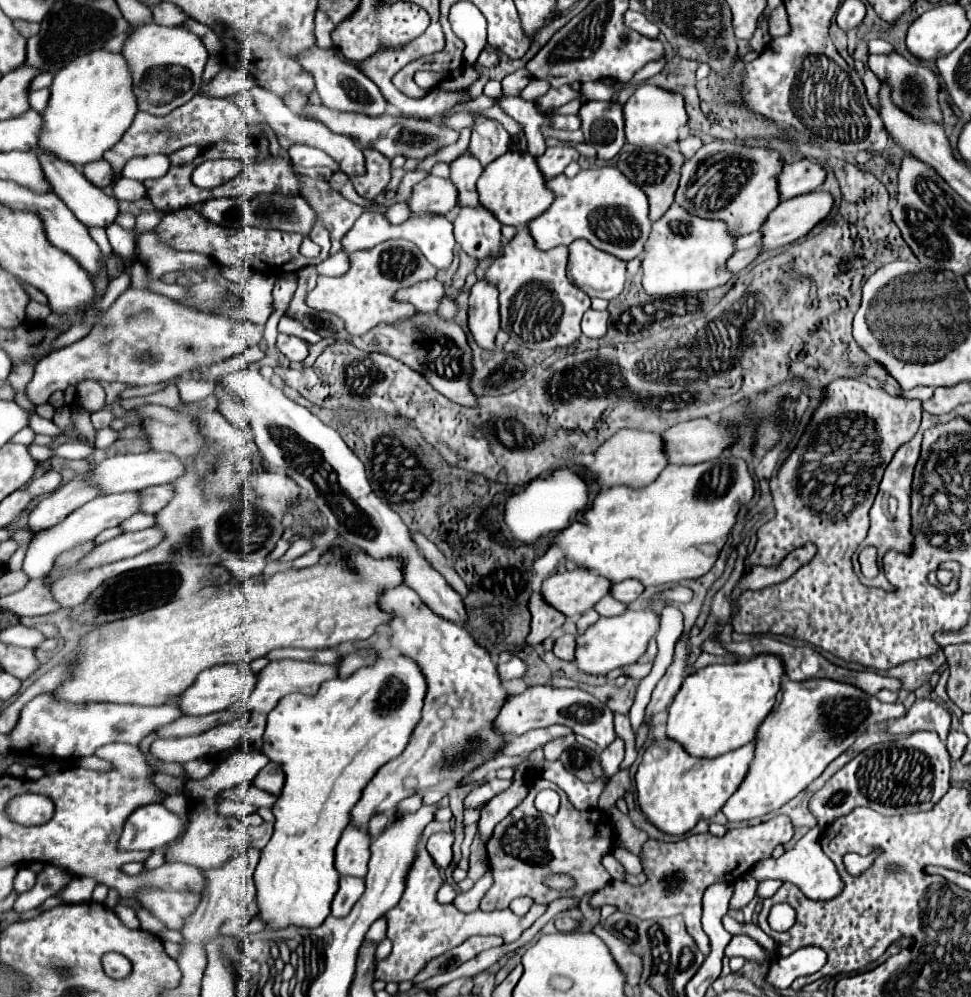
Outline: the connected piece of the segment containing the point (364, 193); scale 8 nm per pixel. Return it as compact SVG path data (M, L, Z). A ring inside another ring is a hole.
M365 149L365 175L351 177L355 191L361 197L369 197L375 199L377 195L381 195L387 187L387 183L391 181L391 159L387 159L385 155L381 155L375 149Z

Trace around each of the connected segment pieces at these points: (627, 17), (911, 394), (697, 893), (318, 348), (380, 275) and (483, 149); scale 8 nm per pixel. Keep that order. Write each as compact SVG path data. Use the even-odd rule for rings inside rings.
M625 11L623 23L625 23L629 29L635 29L639 35L645 35L645 37L651 37L651 39L655 39L655 37L659 35L657 25L651 23L651 21L647 21L645 15L635 13L635 11Z
M919 386L909 391L903 392L903 396L908 399L918 399L921 402L930 399L933 396L934 388Z
M779 815L769 819L767 823L759 823L753 827L729 829L723 837L701 833L675 843L649 839L643 845L643 873L647 875L647 881L639 887L631 887L629 883L621 883L621 881L611 881L607 883L607 887L599 889L599 893L593 895L591 905L603 907L609 903L619 907L619 911L631 913L639 919L665 919L665 917L681 915L685 919L687 933L707 955L709 943L705 933L701 931L701 897L705 889L719 881L731 883L743 877L753 869L753 865L771 857L777 845L785 845L787 841L791 841L791 837L793 837L791 819L785 815Z
M332 338L322 339L319 343L309 346L309 354L303 360L302 364L305 368L311 367L317 357L323 352L323 350L330 344L334 343L335 340Z
M405 239L385 241L371 249L351 253L351 269L343 277L317 277L317 285L307 293L305 303L315 311L337 315L345 323L345 331L351 335L363 335L375 325L393 325L403 319L411 319L415 309L411 305L399 305L391 301L395 289L415 285L425 279L433 279L437 269L419 253L419 249Z
M479 117L473 125L473 135L471 135L471 143L469 143L469 149L471 153L475 153L475 157L481 161L481 165L489 165L491 161L495 161L497 157L501 157L503 153L509 151L509 141L511 141L511 135L503 129L503 125L495 123L495 129L497 129L497 137L485 137L481 133L481 119Z

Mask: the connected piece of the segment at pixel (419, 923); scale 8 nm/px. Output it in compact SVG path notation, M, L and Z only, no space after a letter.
M417 847L417 857L413 861L413 867L407 873L407 889L403 891L401 901L387 911L387 937L393 941L393 949L389 957L377 963L375 977L383 981L411 981L427 961L431 961L437 955L443 955L445 951L461 945L465 939L473 935L499 935L505 939L505 943L513 943L521 937L525 929L529 929L545 911L547 905L533 903L533 907L527 911L527 915L517 917L509 909L503 911L475 911L475 915L461 913L453 905L441 905L437 901L437 891L443 885L443 877L439 875L439 869L435 867L431 855L425 847Z

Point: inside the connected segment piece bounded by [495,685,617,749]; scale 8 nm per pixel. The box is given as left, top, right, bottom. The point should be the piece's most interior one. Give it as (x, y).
(540, 706)

